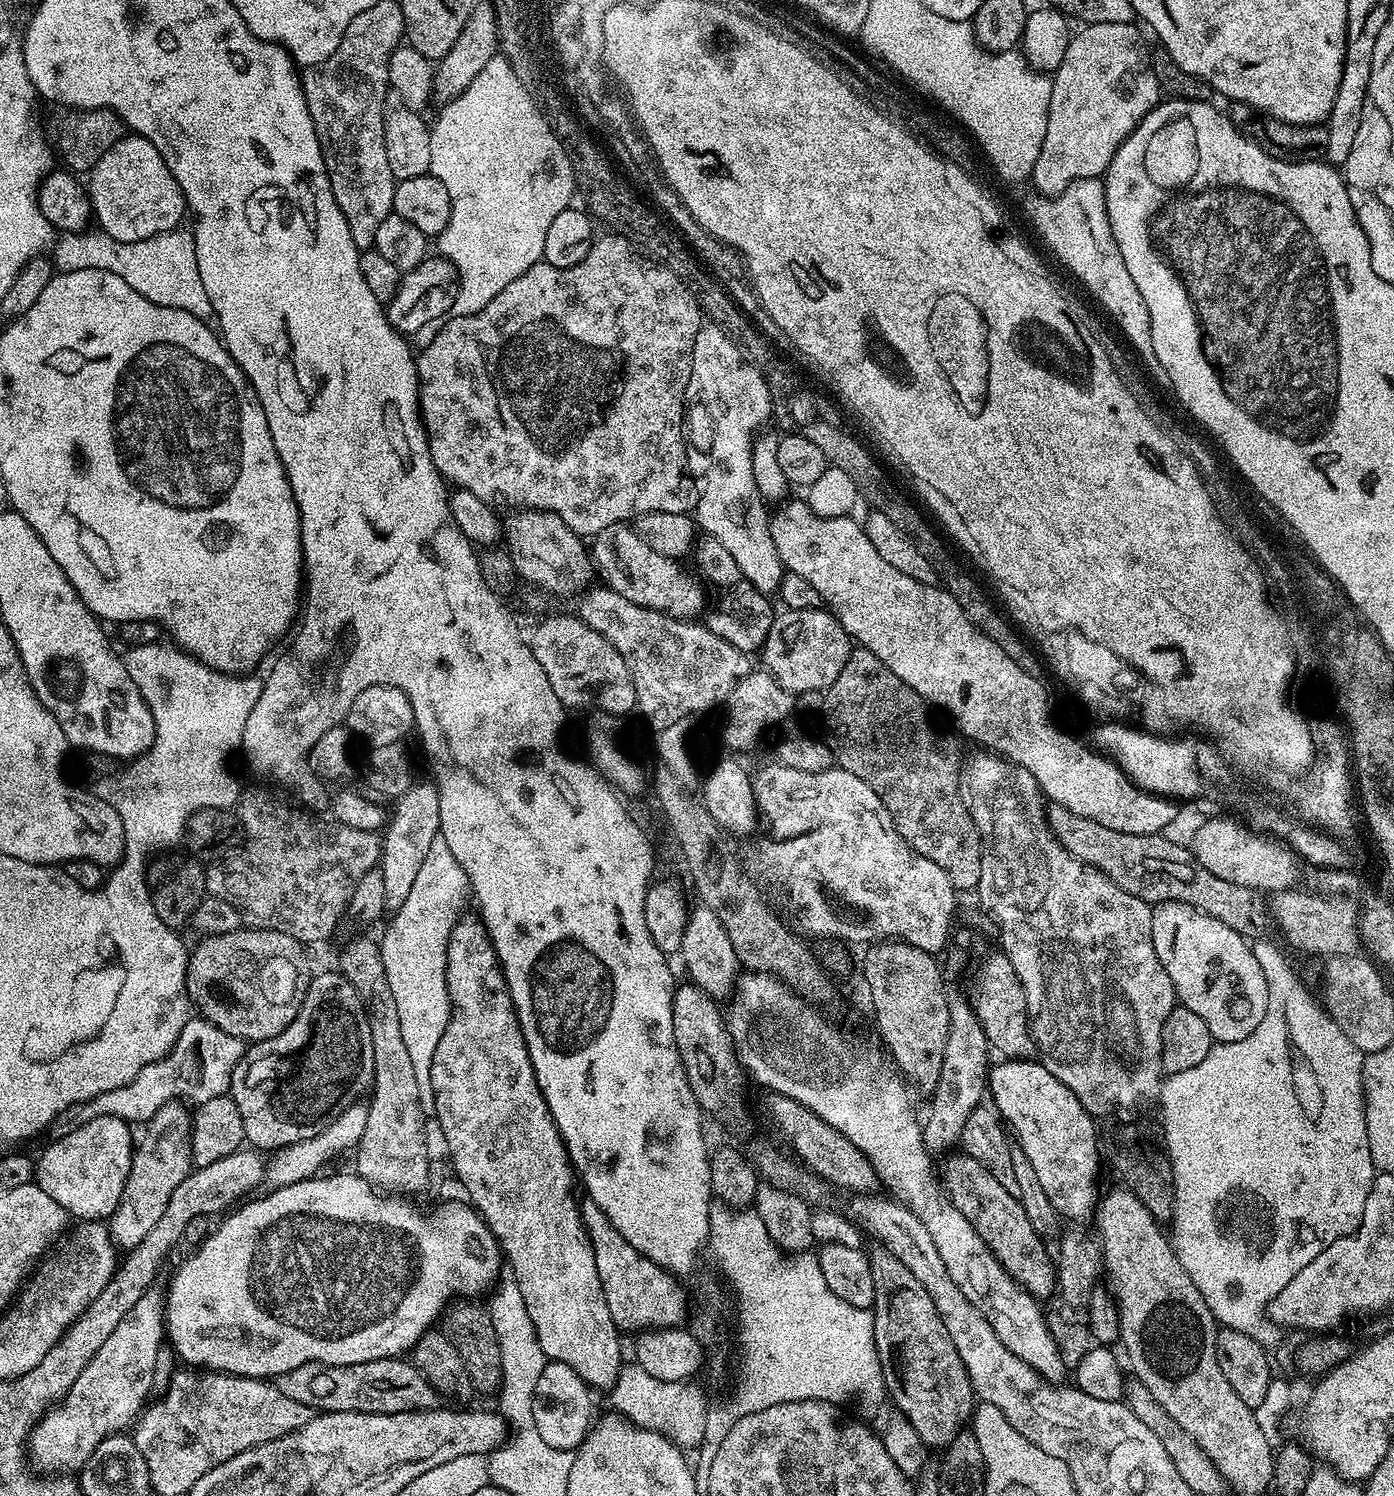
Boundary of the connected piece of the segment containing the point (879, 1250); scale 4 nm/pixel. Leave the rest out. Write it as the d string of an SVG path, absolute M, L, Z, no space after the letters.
M876 1246L866 1256L867 1270L872 1276L872 1295L870 1297L873 1316L874 1344L877 1346L878 1358L881 1360L881 1373L884 1375L884 1390L887 1399L896 1403L895 1411L900 1413L917 1430L919 1438L929 1449L943 1450L952 1444L959 1432L969 1427L974 1415L974 1393L970 1374L954 1350L954 1341L934 1306L934 1298L926 1294L922 1282L910 1274L910 1269L902 1266L898 1258L883 1246Z

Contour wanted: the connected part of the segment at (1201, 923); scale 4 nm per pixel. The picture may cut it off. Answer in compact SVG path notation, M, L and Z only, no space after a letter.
M1182 902L1157 904L1152 908L1152 941L1166 974L1170 974L1177 1001L1181 1005L1185 1004L1201 1020L1203 1030L1210 1032L1213 1041L1238 1042L1250 1035L1258 1022L1262 1022L1268 1001L1262 966L1258 966L1258 958L1254 958L1253 945L1245 937L1230 930L1226 922L1210 918Z

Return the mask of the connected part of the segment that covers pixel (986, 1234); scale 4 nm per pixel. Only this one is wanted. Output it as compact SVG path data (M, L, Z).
M956 1150L944 1164L942 1188L952 1205L978 1230L982 1242L998 1258L998 1262L1031 1296L1045 1298L1057 1291L1057 1265L1026 1216L1019 1197L1010 1194L994 1172L978 1158Z

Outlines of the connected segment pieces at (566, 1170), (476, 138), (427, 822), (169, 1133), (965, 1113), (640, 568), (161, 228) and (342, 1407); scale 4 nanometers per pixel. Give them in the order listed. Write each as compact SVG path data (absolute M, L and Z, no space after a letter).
M465 915L457 920L454 930L450 934L448 943L448 961L446 962L446 986L448 997L452 1003L452 1017L448 1019L446 1030L442 1038L438 1038L438 1050L434 1050L434 1062L430 1066L430 1086L434 1090L434 1102L436 1111L434 1120L440 1123L440 1132L444 1135L444 1144L448 1147L448 1156L452 1159L452 1168L460 1179L462 1187L468 1191L467 1199L471 1207L475 1208L484 1218L484 1223L492 1231L503 1255L506 1264L517 1278L518 1287L522 1290L523 1301L526 1302L527 1313L533 1322L537 1332L538 1344L544 1351L549 1361L557 1360L570 1366L575 1374L582 1378L592 1390L604 1388L610 1390L615 1384L622 1367L620 1360L620 1339L622 1333L617 1328L614 1318L610 1318L610 1306L606 1306L606 1294L602 1294L602 1282L598 1282L598 1266L594 1266L594 1250L590 1246L590 1238L584 1229L584 1223L580 1217L580 1204L576 1200L576 1192L572 1189L574 1184L574 1169L568 1158L568 1147L560 1136L558 1126L552 1120L550 1110L546 1106L546 1098L536 1081L534 1066L530 1062L530 1054L526 1050L524 1035L520 1029L520 1023L516 1017L516 1011L512 1005L512 999L508 993L508 987L504 981L504 972L500 969L500 963L496 957L494 946L488 937L488 931L484 924L475 915Z
M497 54L490 58L492 63L492 102L476 102L476 114L446 114L441 107L430 124L429 173L446 186L450 194L450 222L446 230L435 237L434 248L441 257L449 260L456 268L458 283L453 300L452 316L469 316L490 298L502 294L514 278L526 274L534 265L544 260L543 247L546 234L554 218L573 202L572 192L577 191L574 170L570 158L562 150L562 142L550 130L546 118L528 93L528 87L514 74L508 59Z
M417 781L406 794L397 797L394 808L394 818L389 821L388 827L382 836L380 869L384 880L384 898L386 910L393 912L401 908L414 886L419 868L427 851L439 835L441 811L438 810L438 794L435 783Z
M171 1100L158 1110L158 1114L154 1114L154 1118L149 1120L143 1129L144 1137L141 1140L139 1137L132 1153L130 1174L122 1190L122 1198L114 1214L107 1221L108 1233L112 1235L112 1242L117 1249L132 1249L138 1246L138 1242L142 1242L142 1238L146 1238L146 1234L158 1223L158 1218L162 1218L166 1205L170 1203L170 1194L174 1194L174 1190L178 1190L178 1185L192 1173L194 1167L191 1152L192 1117L193 1113L187 1103Z
M953 1001L949 1005L950 1024L947 1028L946 1049L943 1055L939 1082L932 1093L930 1110L924 1118L924 1145L931 1153L953 1149L962 1137L963 1128L971 1112L983 1103L987 1089L987 1073L990 1064L990 1045L978 1022L976 1012L969 1001Z
M627 523L615 524L602 530L590 540L590 555L595 575L622 598L630 598L638 606L665 612L676 620L695 621L704 608L706 584L699 575L687 572L679 559L663 556L648 545Z
M126 134L117 144L110 146L110 150L102 154L102 158L98 158L98 162L87 177L86 187L98 228L120 242L138 242L142 239L154 238L155 235L161 235L172 229L179 229L182 224L180 219L186 216L184 195L174 174L170 174L170 166L166 166L154 142L135 134Z
M382 1358L374 1362L357 1364L319 1364L310 1362L286 1370L286 1374L275 1377L274 1383L286 1398L302 1402L317 1413L365 1412L366 1414L402 1414L403 1412L428 1412L439 1408L442 1397L426 1382L408 1358Z

